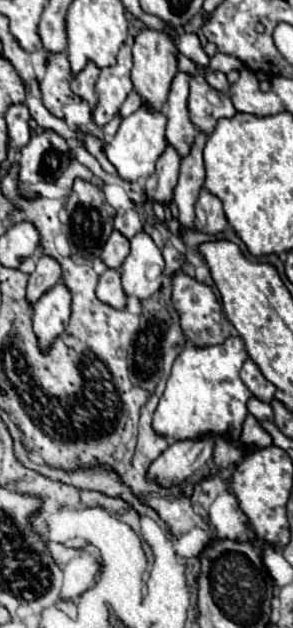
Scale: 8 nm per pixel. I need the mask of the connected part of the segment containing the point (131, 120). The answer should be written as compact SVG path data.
M146 102L134 114L130 114L122 120L116 136L104 148L108 160L116 166L120 178L136 182L138 178L152 174L158 156L164 152L164 148L168 144L164 130L166 130L166 116L162 112L152 110L152 106L148 106Z

